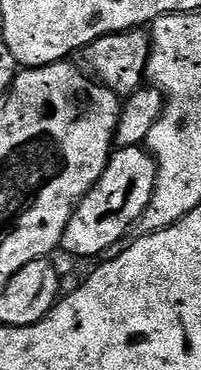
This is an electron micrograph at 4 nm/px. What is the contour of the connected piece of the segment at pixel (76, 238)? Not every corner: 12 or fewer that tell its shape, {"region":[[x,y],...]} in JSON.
{"region":[[114,148],[60,243],[100,258],[155,191],[148,149]]}

